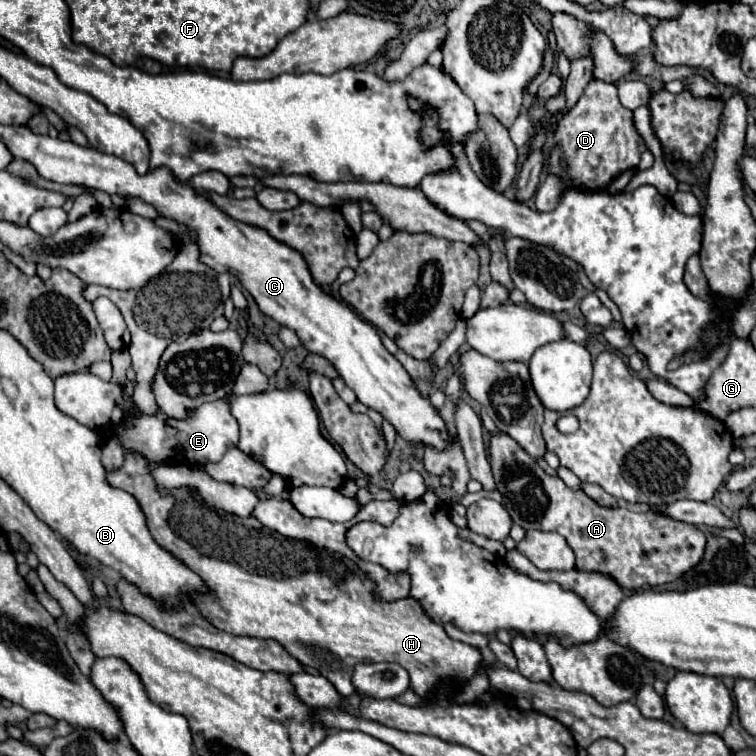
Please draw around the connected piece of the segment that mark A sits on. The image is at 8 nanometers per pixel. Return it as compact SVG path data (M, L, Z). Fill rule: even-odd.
M495 433L489 439L489 463L495 477L497 491L503 497L503 503L511 515L511 519L525 527L525 529L539 529L539 531L555 531L563 535L569 547L575 551L577 567L581 571L607 571L607 575L615 575L625 589L639 589L643 585L663 585L679 579L689 569L699 565L705 553L705 533L697 527L669 519L665 515L655 515L653 511L647 513L631 513L629 509L619 507L603 507L587 497L583 491L571 491L559 477L547 475L537 461L519 447L515 439L507 433Z

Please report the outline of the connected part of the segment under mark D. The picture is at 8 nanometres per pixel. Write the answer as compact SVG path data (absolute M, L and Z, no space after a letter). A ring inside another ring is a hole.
M591 81L587 91L579 97L577 105L563 115L555 131L555 147L549 155L549 167L559 173L559 159L567 159L573 187L585 191L603 191L615 175L625 169L637 167L645 143L633 125L633 113L627 111L617 97L617 87L605 81Z

